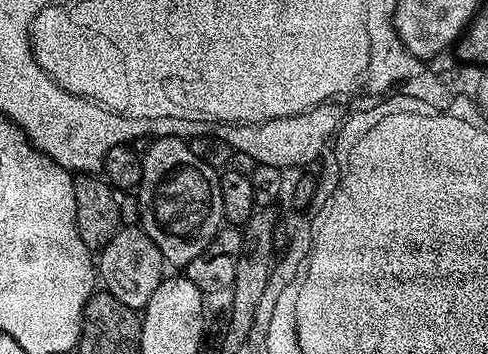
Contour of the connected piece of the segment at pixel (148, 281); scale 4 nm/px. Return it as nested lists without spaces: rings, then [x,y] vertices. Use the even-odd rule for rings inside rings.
[[[140,227],[119,228],[115,237],[100,250],[96,257],[96,273],[104,284],[105,292],[112,294],[120,303],[130,309],[141,311],[145,309],[148,299],[152,299],[152,291],[164,279],[164,262],[162,253],[152,243],[150,236]]]

